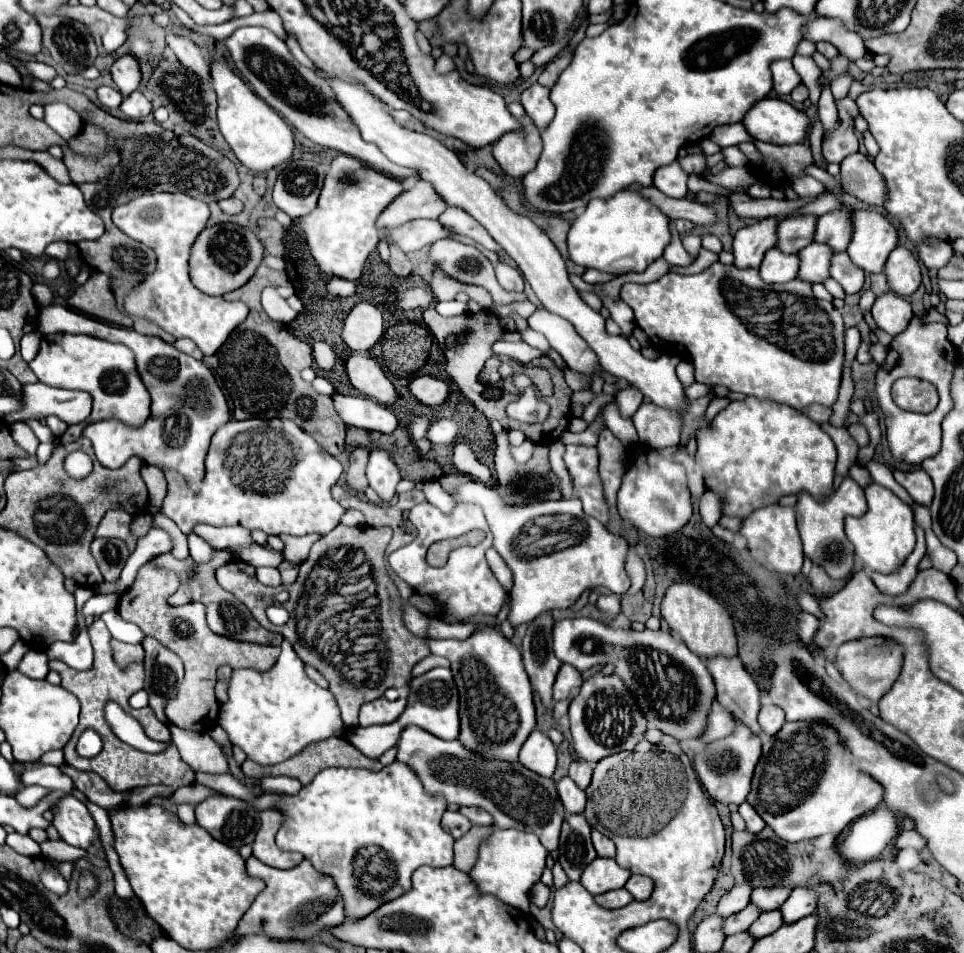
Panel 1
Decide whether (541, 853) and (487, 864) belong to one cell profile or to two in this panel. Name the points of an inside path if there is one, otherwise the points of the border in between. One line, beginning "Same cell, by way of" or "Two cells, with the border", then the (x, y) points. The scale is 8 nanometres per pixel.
Same cell, by way of (492, 872)

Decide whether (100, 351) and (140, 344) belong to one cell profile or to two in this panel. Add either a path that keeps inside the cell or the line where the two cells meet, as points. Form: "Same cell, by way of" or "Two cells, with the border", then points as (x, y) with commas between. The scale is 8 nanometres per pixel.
Two cells, with the border (65, 334), (86, 334), (87, 336), (94, 336), (95, 338), (101, 338), (101, 340), (128, 346), (134, 352), (139, 376), (143, 384), (145, 384)

